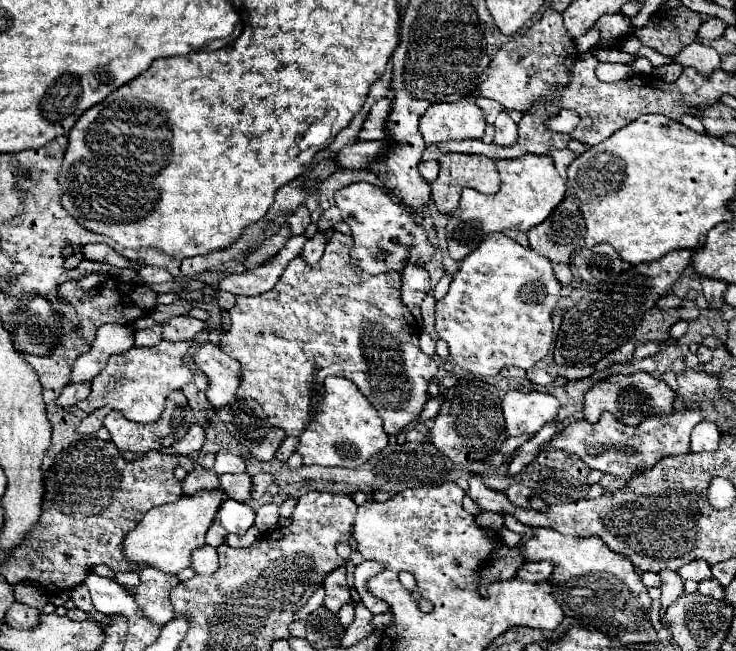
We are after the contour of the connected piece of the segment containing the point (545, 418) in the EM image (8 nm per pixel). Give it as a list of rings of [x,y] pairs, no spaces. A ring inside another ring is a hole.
[[[507,391],[503,397],[503,415],[507,435],[537,433],[545,423],[555,421],[559,401],[541,391]]]

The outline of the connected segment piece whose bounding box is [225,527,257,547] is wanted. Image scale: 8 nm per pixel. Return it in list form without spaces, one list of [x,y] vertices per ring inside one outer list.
[[[251,527],[245,535],[227,535],[225,541],[231,543],[231,547],[247,547],[257,539],[257,529]]]

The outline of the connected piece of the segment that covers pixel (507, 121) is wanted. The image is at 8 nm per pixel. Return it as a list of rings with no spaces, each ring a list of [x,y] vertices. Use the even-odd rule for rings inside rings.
[[[499,113],[497,121],[495,121],[495,143],[501,147],[509,147],[517,141],[517,125],[515,121],[507,115],[507,113]]]

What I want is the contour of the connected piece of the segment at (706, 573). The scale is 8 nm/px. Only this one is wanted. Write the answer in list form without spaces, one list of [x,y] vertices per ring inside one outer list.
[[[697,559],[697,561],[693,561],[693,563],[687,563],[685,567],[679,569],[679,575],[681,575],[683,581],[693,579],[693,581],[697,581],[697,583],[713,577],[713,575],[711,575],[711,565],[705,563],[705,559]]]

